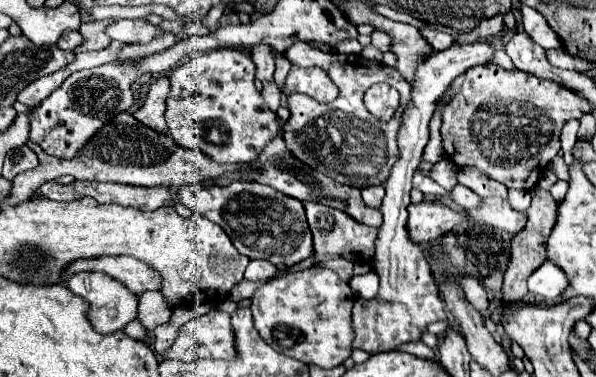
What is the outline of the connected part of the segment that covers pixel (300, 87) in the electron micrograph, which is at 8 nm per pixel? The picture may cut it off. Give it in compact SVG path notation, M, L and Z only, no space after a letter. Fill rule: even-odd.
M291 65L289 77L285 79L285 95L303 93L313 97L319 103L331 103L337 99L337 87L331 83L325 71L321 69L303 69Z

